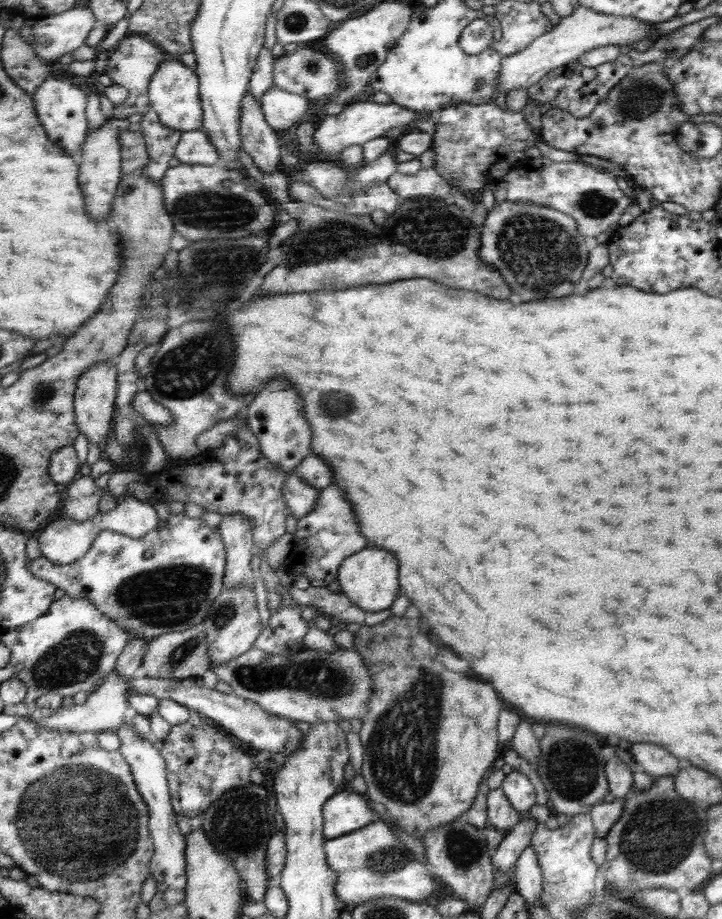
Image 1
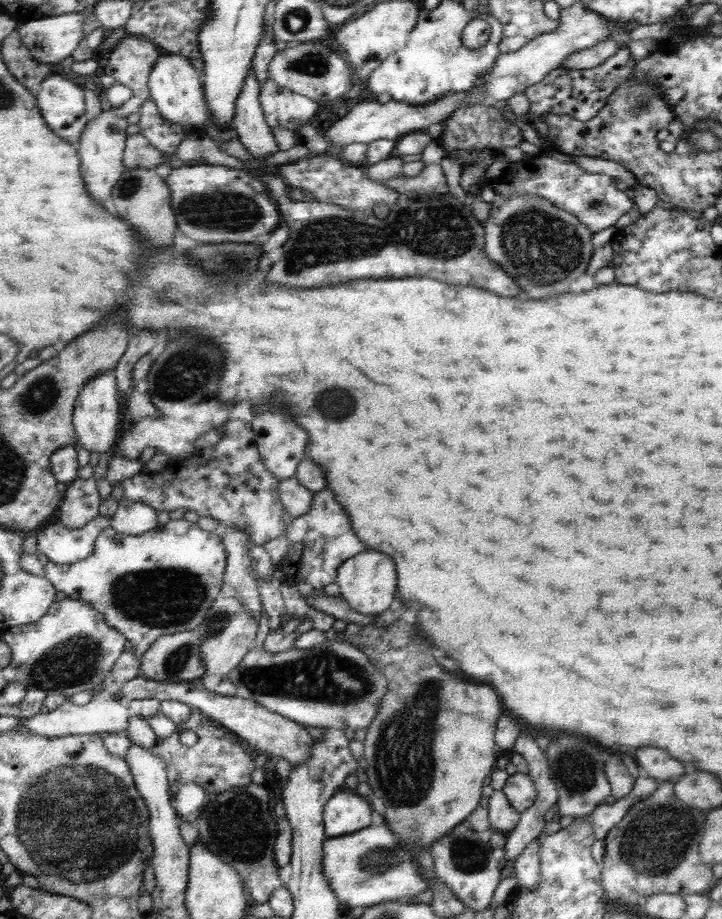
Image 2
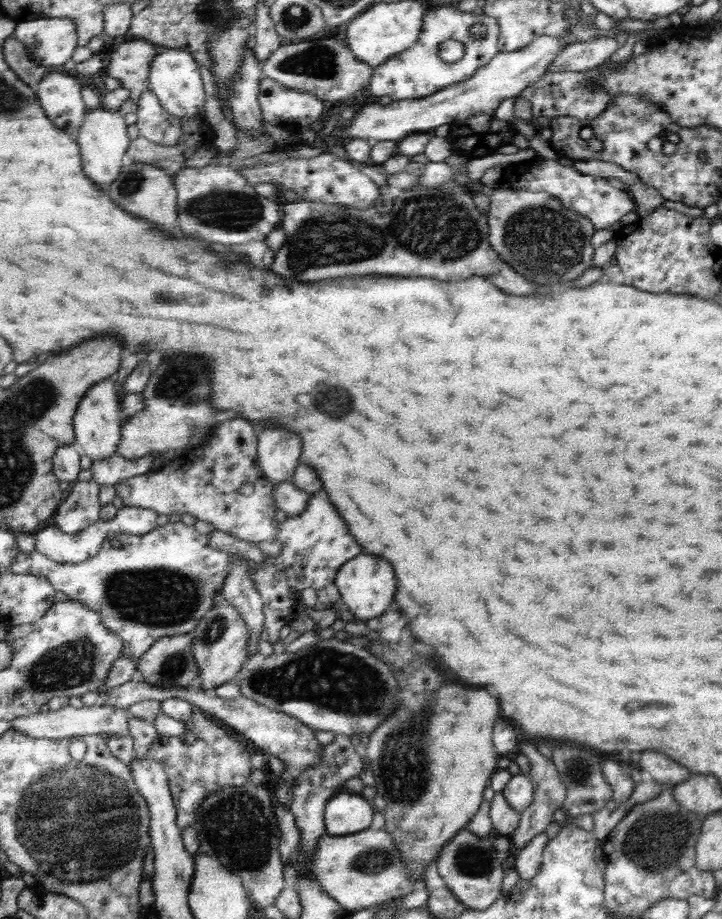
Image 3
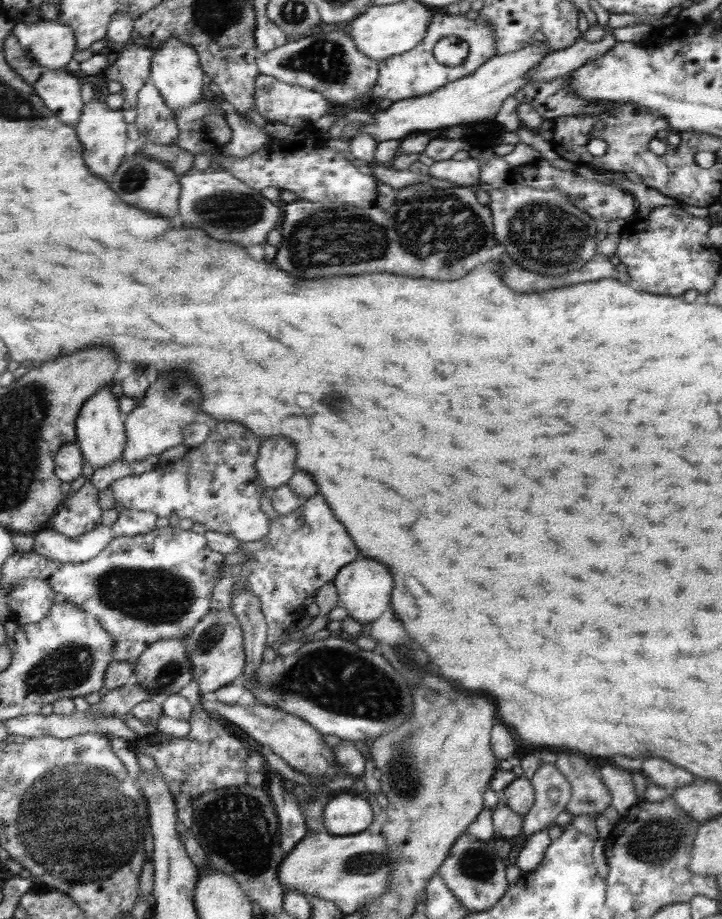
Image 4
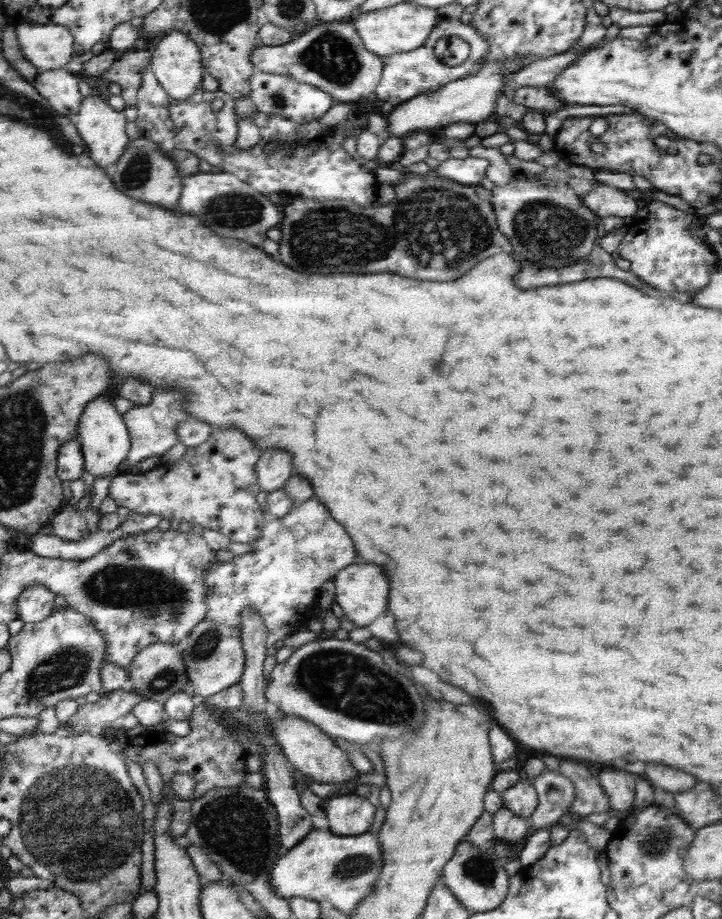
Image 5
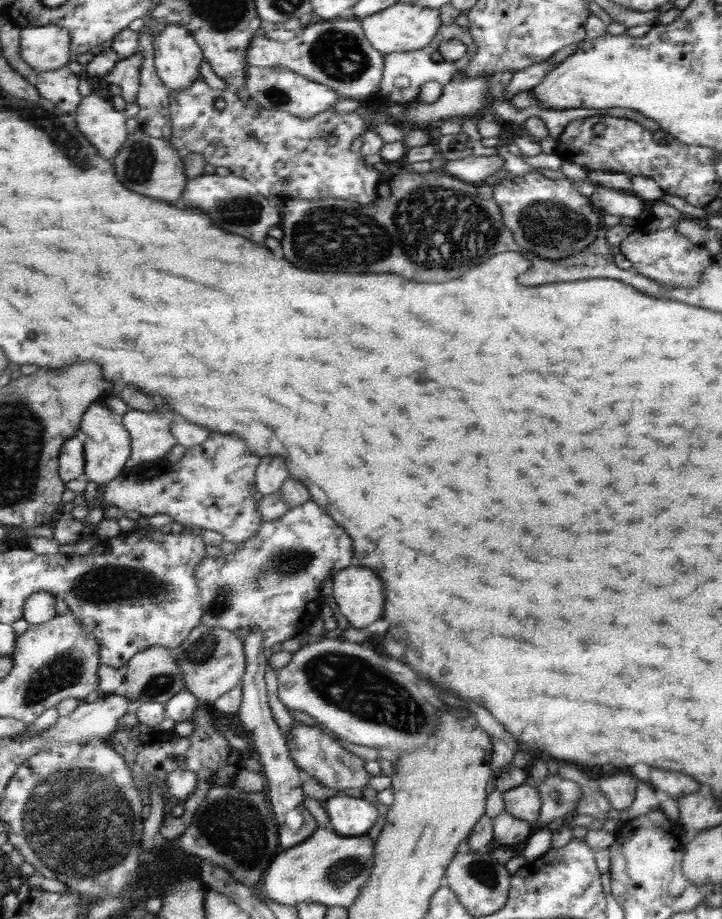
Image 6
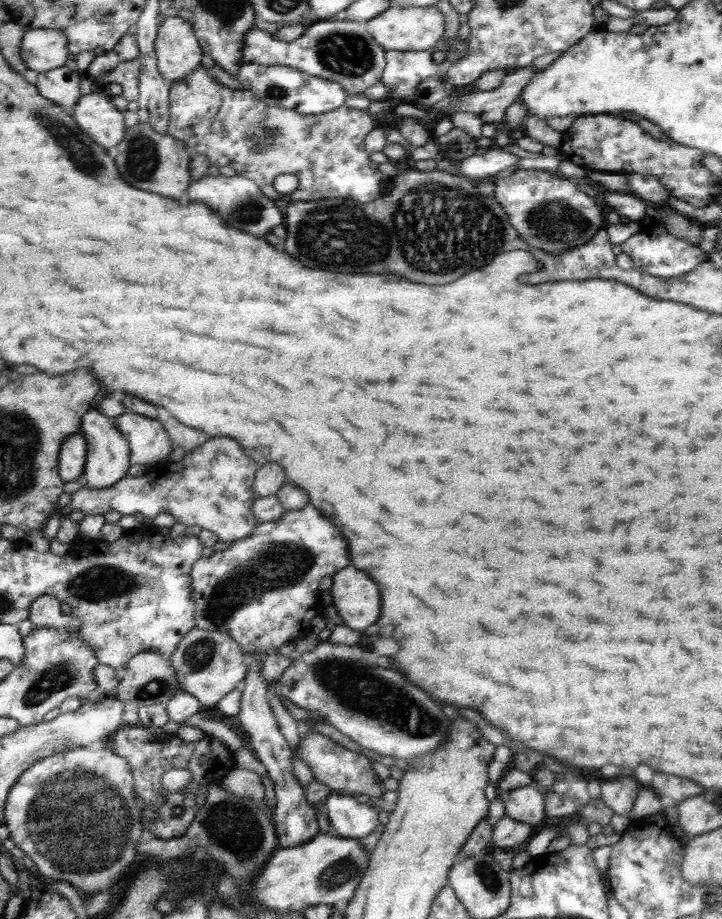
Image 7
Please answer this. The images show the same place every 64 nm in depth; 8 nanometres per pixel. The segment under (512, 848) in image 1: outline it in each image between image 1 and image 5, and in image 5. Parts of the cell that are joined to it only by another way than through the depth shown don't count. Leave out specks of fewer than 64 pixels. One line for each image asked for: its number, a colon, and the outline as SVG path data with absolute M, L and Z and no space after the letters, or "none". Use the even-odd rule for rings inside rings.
2: M523 730L523 734L519 736L517 746L515 746L515 754L521 754L521 756L529 762L529 766L531 766L531 774L529 774L529 776L535 780L535 786L537 786L537 790L539 790L539 796L537 796L537 804L533 804L531 810L523 812L521 822L517 824L517 828L515 828L511 834L507 834L509 840L507 840L507 846L505 846L505 852L503 852L503 862L507 862L507 860L517 862L517 860L519 860L519 856L533 844L533 840L537 840L537 838L547 830L547 824L549 824L549 822L545 822L545 814L547 814L551 808L557 808L557 804L559 804L559 784L551 778L551 768L549 768L547 754L539 748L539 744L529 736L527 730Z
3: M523 742L523 744L519 746L519 752L531 760L531 774L529 774L529 776L531 776L531 780L533 780L533 784L535 784L535 802L531 804L531 808L527 808L527 812L523 812L521 826L519 826L517 832L511 836L515 848L517 848L517 850L523 850L525 846L531 844L531 840L533 840L535 836L545 834L547 828L555 822L553 816L555 816L557 812L561 812L561 808L563 808L565 800L567 800L567 786L563 784L555 762L549 760L549 758L545 758L545 756L537 750L535 744Z
4: M543 762L531 782L535 784L537 800L531 812L525 816L525 840L541 830L549 830L555 824L555 818L567 810L567 802L571 798L571 786L555 764Z
5: M545 770L541 776L537 776L533 786L539 792L539 810L531 818L531 830L549 830L563 814L569 812L575 798L575 788L567 776L553 770Z

